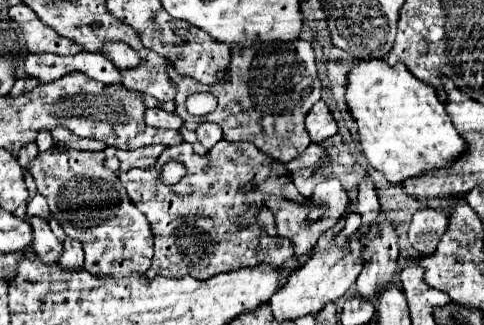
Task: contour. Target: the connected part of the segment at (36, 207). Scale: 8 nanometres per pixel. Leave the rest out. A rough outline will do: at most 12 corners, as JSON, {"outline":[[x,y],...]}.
{"outline":[[34,195],[26,207],[26,215],[48,219],[48,203],[44,195]]}

